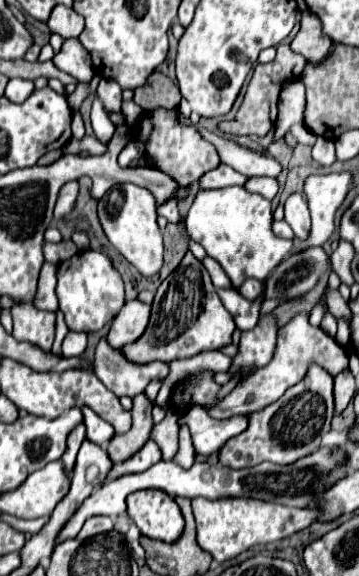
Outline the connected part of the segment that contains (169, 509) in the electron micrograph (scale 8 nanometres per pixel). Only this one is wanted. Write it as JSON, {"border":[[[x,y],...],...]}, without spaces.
{"border":[[[139,490],[127,500],[129,516],[135,520],[143,536],[177,542],[185,530],[183,514],[177,502],[161,490]]]}

